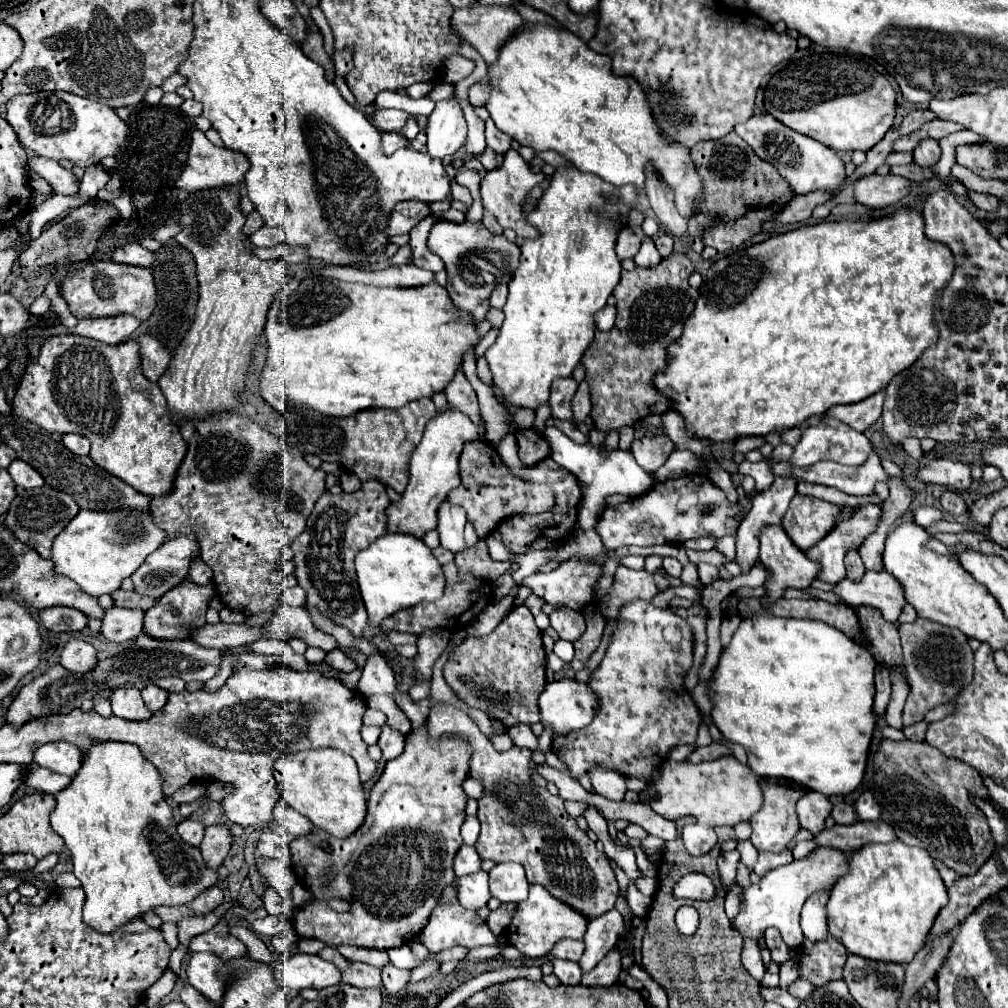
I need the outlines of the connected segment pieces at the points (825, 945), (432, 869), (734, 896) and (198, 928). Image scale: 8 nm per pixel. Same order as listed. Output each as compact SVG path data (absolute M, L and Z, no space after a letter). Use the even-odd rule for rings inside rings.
M828 936L822 942L810 942L804 938L798 950L798 968L800 978L822 986L826 980L842 978L842 968L846 964L848 950L834 936Z
M426 728L410 732L406 736L404 752L390 760L384 768L384 774L374 784L368 798L368 814L364 824L348 838L334 838L320 828L312 828L308 836L298 836L290 844L292 870L300 878L302 886L310 890L312 900L296 910L294 930L298 938L320 940L326 946L360 946L390 950L398 948L404 942L412 940L426 926L430 912L438 904L438 896L446 884L454 882L452 858L454 852L462 846L460 826L466 818L466 800L468 796L462 790L462 782L468 776L470 748L458 744L458 740L430 740ZM320 840L330 844L330 850L318 846ZM330 900L346 900L350 910L338 912L330 906Z
M734 882L726 894L726 914L728 916L734 916L734 912L738 912L738 896L740 894L742 894L742 886L738 882Z
M218 906L216 910L212 910L210 914L204 914L204 916L182 918L182 920L178 922L178 940L180 940L184 946L188 946L188 942L190 942L192 936L214 928L214 926L220 922L222 914L224 914L224 908Z

